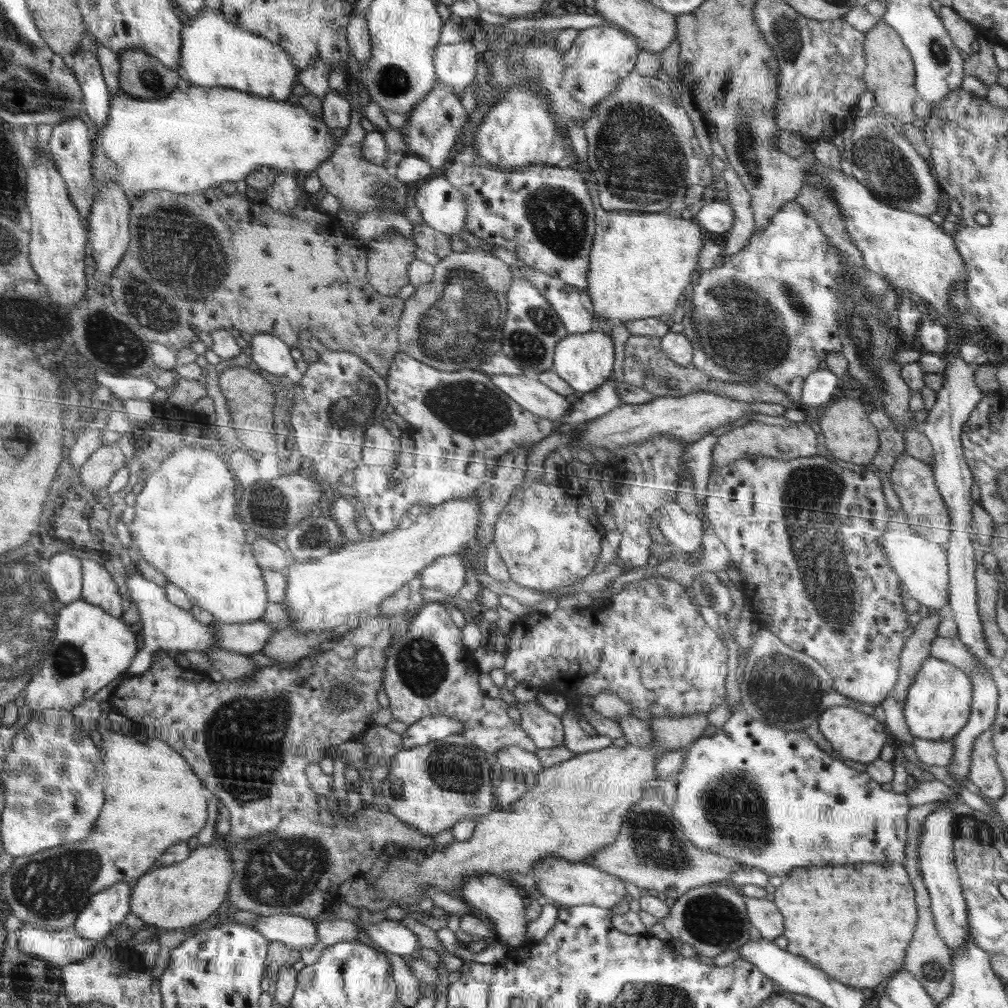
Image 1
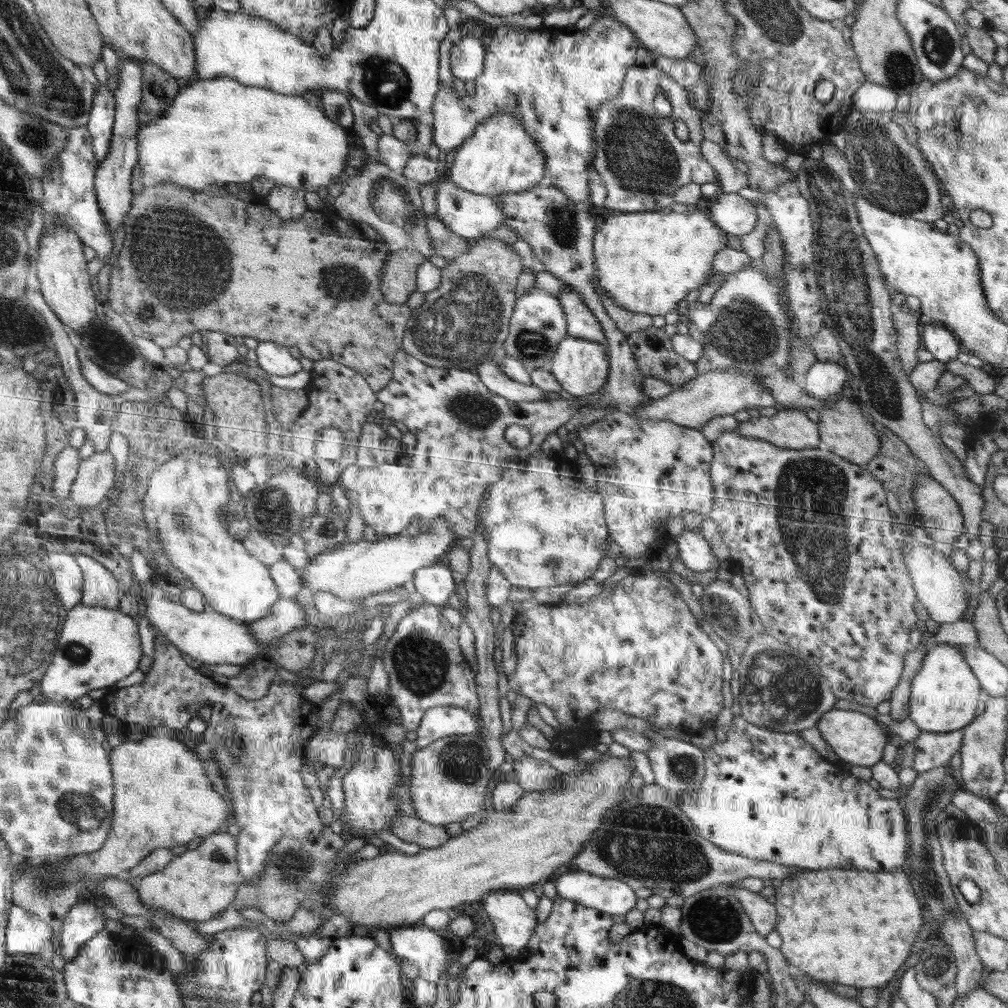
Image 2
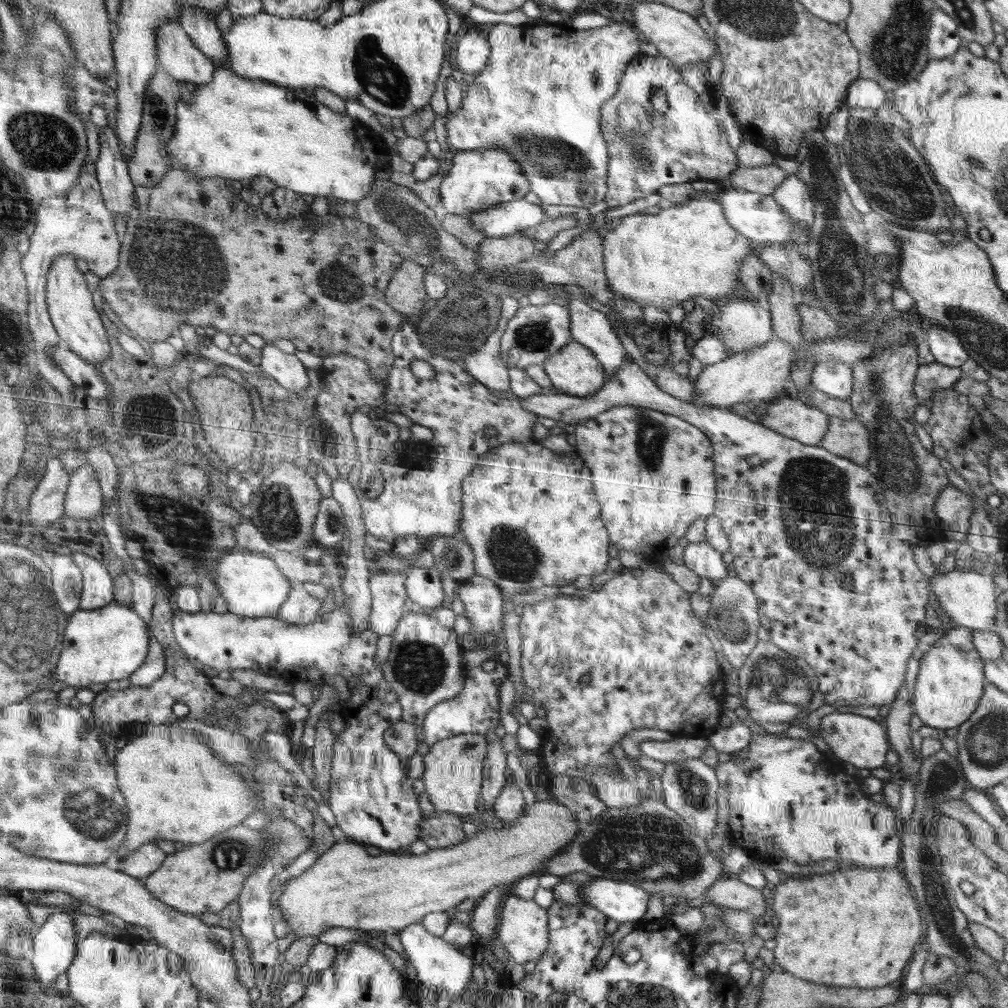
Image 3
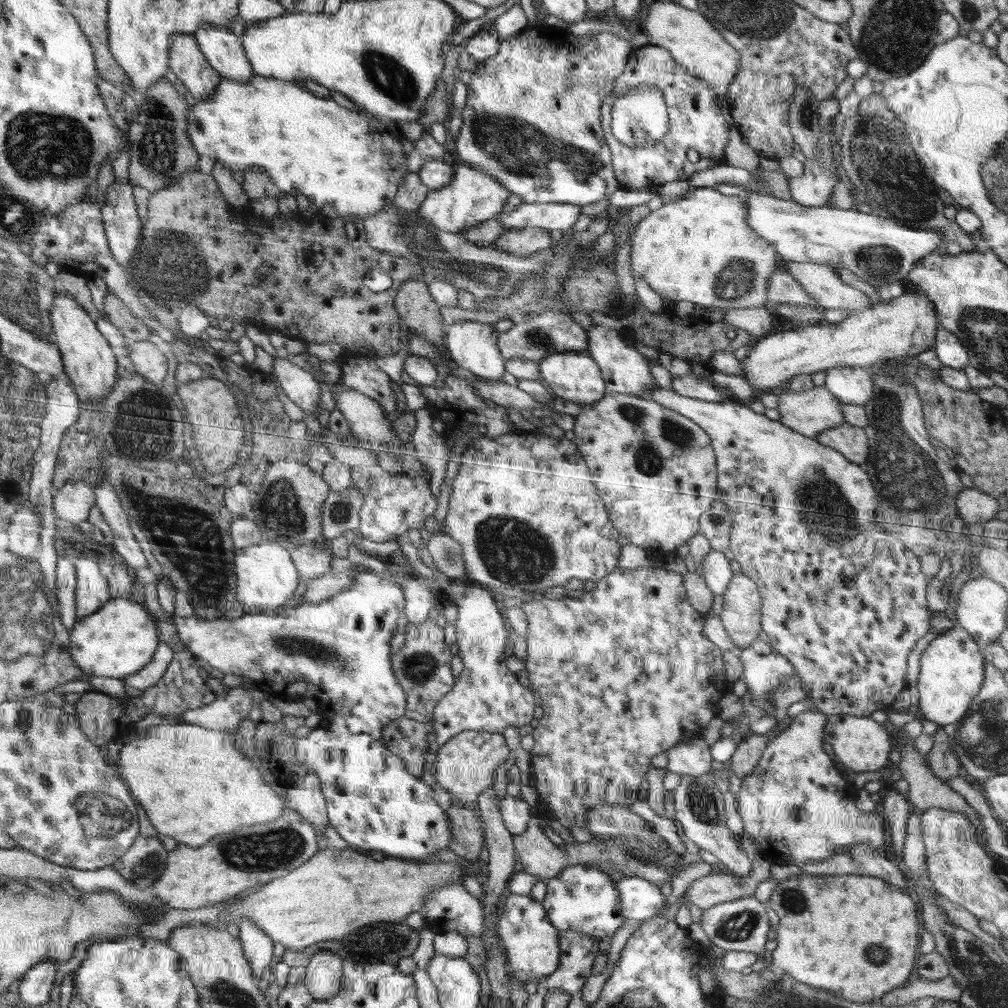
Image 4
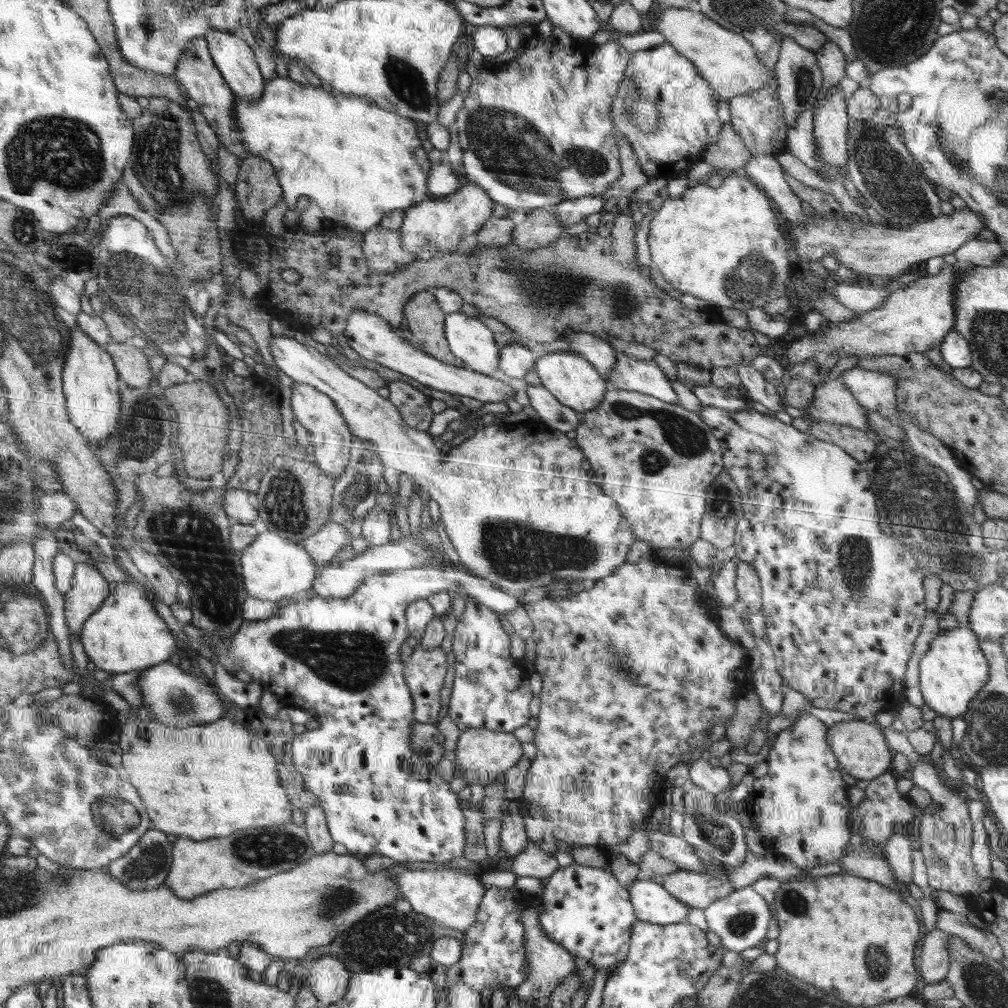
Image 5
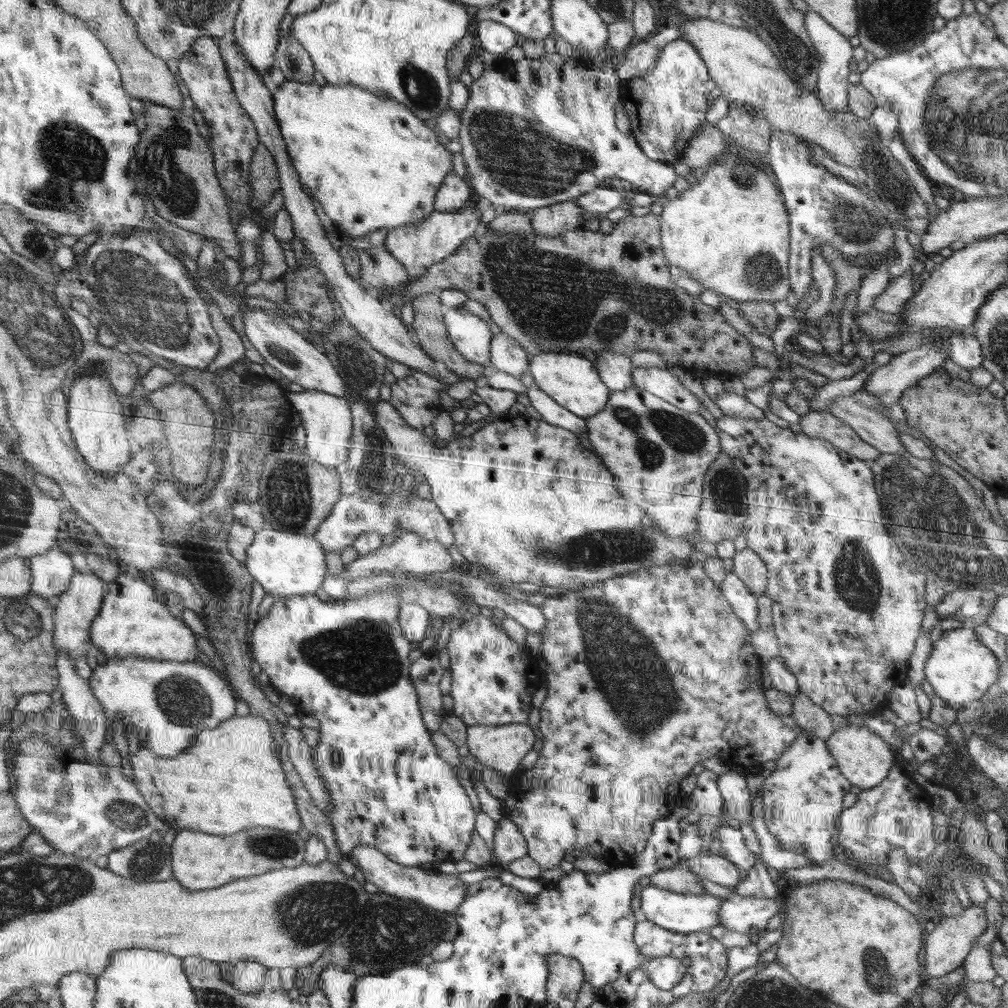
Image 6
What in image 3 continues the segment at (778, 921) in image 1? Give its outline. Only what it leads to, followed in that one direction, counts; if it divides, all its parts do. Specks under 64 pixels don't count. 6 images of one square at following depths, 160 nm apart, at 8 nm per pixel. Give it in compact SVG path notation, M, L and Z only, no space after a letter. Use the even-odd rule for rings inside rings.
M726 876L717 880L712 886L696 899L688 899L692 907L698 907L704 903L714 903L727 908L737 908L751 912L758 921L764 921L771 913L767 910L765 896L761 890L750 886L736 876Z

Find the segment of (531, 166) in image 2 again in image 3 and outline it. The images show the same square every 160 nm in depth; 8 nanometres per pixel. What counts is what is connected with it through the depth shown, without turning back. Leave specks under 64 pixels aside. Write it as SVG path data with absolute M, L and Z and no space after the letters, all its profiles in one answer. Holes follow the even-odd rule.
M490 146L487 149L455 152L440 190L442 213L469 216L470 213L495 207L498 203L524 198L531 191L531 184L521 164L510 153Z

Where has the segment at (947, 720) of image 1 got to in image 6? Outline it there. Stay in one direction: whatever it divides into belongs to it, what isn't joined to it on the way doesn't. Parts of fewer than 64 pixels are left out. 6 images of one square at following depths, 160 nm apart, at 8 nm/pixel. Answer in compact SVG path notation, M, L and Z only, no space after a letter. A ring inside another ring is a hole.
M968 626L945 631L939 640L934 641L923 668L935 694L945 700L950 708L957 710L984 698L988 690L994 689L1000 672L1000 664L994 653L978 640L975 630Z

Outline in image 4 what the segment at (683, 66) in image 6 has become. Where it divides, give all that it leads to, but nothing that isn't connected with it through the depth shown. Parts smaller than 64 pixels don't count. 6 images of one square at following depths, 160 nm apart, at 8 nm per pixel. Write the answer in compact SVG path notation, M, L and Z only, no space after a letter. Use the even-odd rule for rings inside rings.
M651 44L634 48L623 73L616 80L611 97L604 99L601 107L601 127L611 150L611 163L619 188L642 190L659 187L665 182L688 180L694 172L723 164L729 141L729 125L715 96L709 82L692 76L676 64L668 50ZM644 85L654 86L663 94L669 129L657 143L626 146L612 134L611 111L618 97Z

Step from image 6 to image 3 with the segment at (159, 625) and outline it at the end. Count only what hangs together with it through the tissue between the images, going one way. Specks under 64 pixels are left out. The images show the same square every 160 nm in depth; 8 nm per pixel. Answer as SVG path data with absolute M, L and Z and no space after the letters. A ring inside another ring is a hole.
M110 604L89 611L76 610L68 621L67 634L64 635L64 650L61 651L55 670L58 682L67 686L88 689L90 684L112 682L128 678L146 660L148 654L148 632L146 623L128 605Z

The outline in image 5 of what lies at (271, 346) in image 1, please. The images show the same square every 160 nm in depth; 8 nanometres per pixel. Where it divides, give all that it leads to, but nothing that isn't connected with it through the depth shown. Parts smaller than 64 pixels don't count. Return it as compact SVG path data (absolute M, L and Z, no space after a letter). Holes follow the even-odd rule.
M294 382L291 389L291 406L295 419L311 432L310 440L314 444L314 457L318 468L323 470L324 475L334 480L338 479L350 464L350 451L354 439L346 420L335 401L312 385Z

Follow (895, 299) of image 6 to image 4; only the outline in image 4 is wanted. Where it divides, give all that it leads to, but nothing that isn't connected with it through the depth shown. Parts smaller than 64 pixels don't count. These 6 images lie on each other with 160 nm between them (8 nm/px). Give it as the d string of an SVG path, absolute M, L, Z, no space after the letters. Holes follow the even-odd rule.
M780 259L778 268L792 274L802 285L806 294L813 298L815 304L819 304L822 309L858 310L870 307L867 295L842 283L838 273L828 264L800 263Z

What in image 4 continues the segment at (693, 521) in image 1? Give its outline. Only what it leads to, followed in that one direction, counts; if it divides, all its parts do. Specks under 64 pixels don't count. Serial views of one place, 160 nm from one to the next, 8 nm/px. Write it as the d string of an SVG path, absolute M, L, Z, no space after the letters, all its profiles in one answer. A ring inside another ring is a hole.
M712 549L698 565L708 589L712 593L722 596L734 576L729 560L726 559L724 553Z

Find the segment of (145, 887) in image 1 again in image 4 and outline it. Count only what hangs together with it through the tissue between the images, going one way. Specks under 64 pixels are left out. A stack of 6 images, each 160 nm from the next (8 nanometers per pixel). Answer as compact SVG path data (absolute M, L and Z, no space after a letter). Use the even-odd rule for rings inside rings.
M288 809L278 819L262 823L253 824L248 828L240 828L236 832L220 834L210 842L198 848L186 844L178 844L176 849L167 852L167 863L161 877L154 882L156 894L160 901L172 908L188 910L189 908L210 907L232 899L239 892L258 884L266 884L271 880L286 876L295 868L303 866L319 850L317 845L315 828L311 822L306 820L299 812Z

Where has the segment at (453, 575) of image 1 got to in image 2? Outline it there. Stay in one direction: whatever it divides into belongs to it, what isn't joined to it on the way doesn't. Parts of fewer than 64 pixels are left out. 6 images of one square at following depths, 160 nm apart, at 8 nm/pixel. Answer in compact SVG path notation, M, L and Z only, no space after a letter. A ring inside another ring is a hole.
M443 561L436 562L415 572L412 581L416 592L423 598L423 604L438 606L448 604L450 595L456 592L456 584L454 583L452 572L453 570Z

